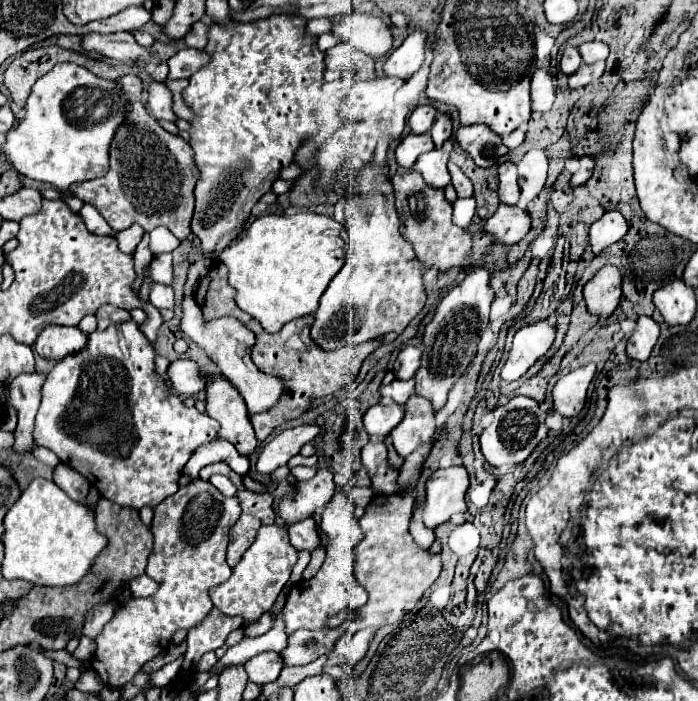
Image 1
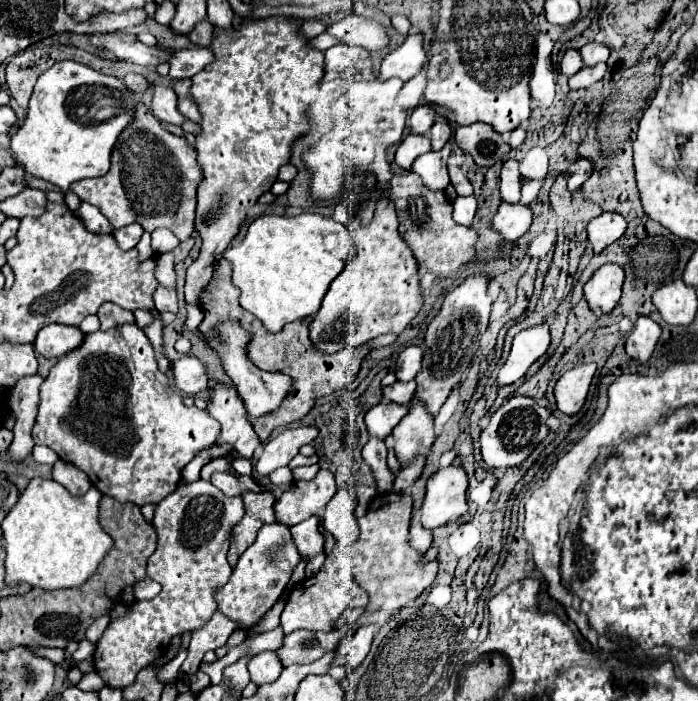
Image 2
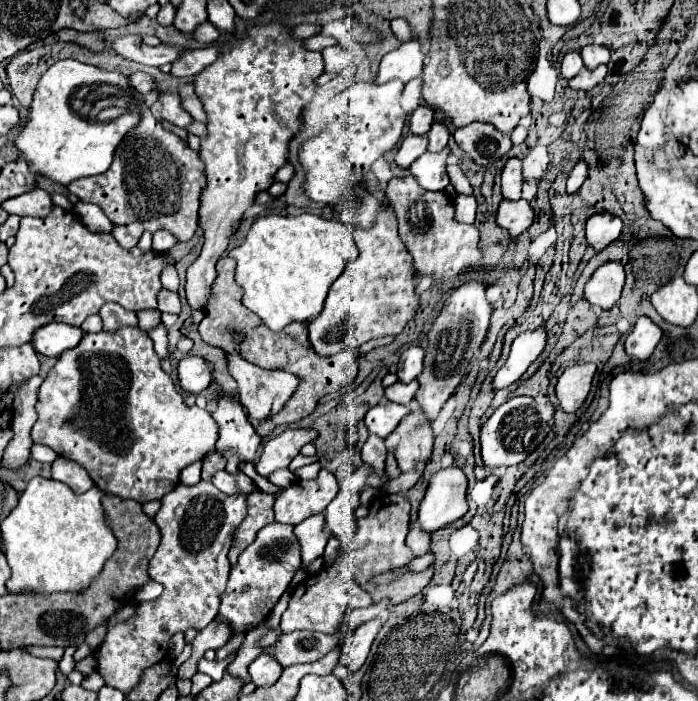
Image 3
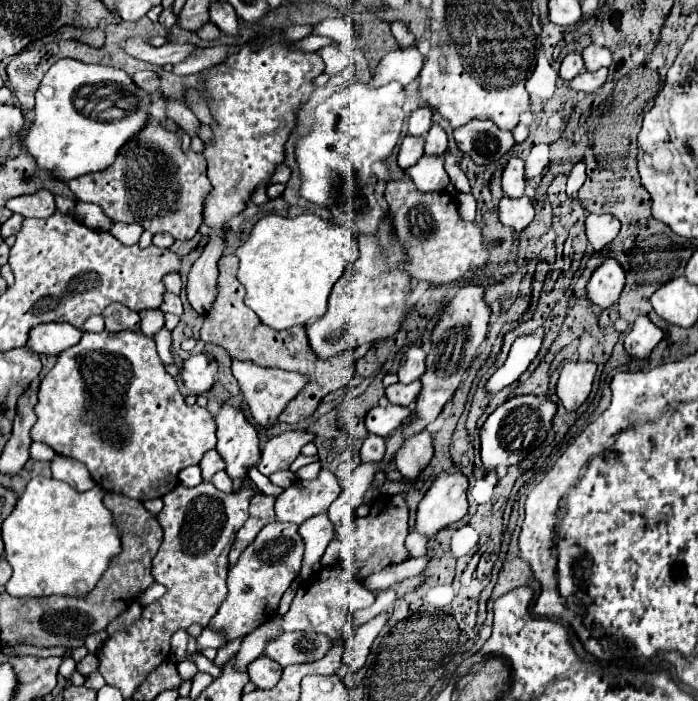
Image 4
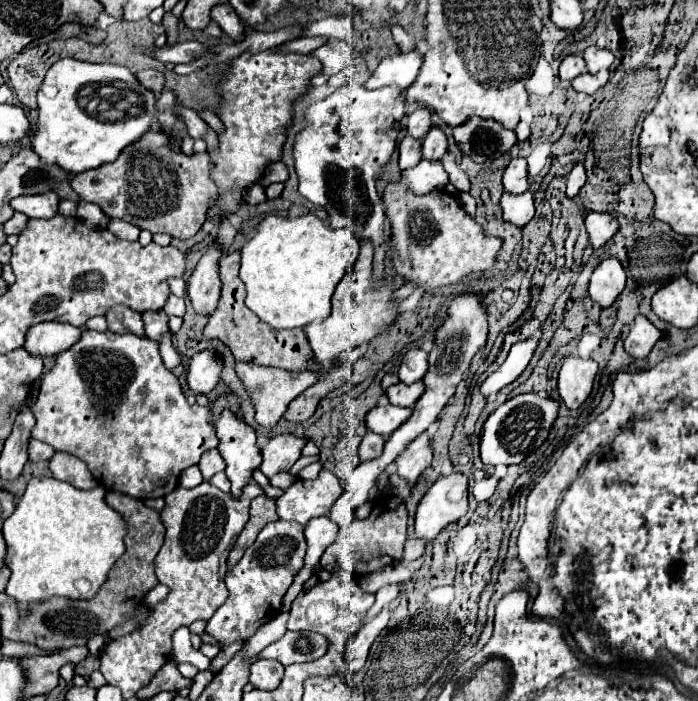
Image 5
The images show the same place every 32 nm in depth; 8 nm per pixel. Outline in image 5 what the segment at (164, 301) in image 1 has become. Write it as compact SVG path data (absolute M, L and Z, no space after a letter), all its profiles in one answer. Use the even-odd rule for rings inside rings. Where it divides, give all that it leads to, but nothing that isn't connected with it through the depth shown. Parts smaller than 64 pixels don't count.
M168 296L168 304L162 308L166 314L172 314L172 316L184 316L186 308L184 308L184 300L178 298L178 296Z

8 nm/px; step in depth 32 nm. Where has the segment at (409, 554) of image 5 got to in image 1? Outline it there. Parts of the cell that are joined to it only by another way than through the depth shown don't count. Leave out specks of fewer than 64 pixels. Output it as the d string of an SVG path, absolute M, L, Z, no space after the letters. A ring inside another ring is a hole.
M418 518L410 520L410 534L416 540L416 544L420 544L422 548L430 548L430 544L436 540L434 530L432 528L426 528L424 522L418 520Z

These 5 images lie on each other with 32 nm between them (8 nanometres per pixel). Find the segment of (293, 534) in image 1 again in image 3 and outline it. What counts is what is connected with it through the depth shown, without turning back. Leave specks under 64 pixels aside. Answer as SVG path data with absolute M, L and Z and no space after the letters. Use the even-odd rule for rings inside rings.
M322 514L312 516L306 522L294 526L294 534L298 538L300 552L302 552L302 564L306 568L312 560L316 560L318 556L324 554L324 546L330 536L324 516Z

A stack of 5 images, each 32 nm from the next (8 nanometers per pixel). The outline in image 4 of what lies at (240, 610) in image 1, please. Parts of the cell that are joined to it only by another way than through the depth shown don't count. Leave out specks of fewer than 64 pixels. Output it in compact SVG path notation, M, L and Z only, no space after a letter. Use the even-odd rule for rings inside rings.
M272 522L264 526L256 540L250 544L246 552L242 552L236 566L228 572L228 596L224 598L218 614L212 618L210 626L226 632L226 640L244 638L252 630L256 630L262 622L270 620L278 608L282 594L288 590L296 574L300 572L304 554L302 538L298 536L296 524Z

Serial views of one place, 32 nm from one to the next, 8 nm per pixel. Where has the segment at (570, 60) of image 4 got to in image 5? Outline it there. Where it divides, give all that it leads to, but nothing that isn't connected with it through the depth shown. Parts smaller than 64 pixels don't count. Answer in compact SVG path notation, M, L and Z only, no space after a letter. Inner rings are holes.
M566 56L560 64L560 80L574 80L576 76L586 72L586 64L582 56Z

